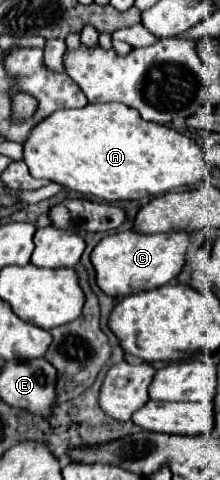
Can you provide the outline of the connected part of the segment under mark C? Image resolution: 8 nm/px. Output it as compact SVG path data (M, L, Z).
M128 229L128 231L108 235L94 247L90 255L90 261L96 271L96 283L106 295L116 297L116 299L134 295L138 291L162 287L180 273L184 265L184 255L190 243L192 239L184 231L142 235L142 233Z

